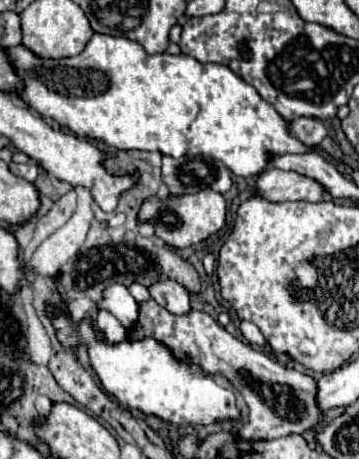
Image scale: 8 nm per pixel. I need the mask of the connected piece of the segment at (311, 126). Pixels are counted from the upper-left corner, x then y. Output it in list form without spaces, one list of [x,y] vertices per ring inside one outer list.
[[[300,117],[300,119],[290,121],[290,135],[300,139],[302,143],[306,143],[308,147],[316,147],[326,137],[326,129],[324,129],[322,121],[318,121],[318,119]]]

